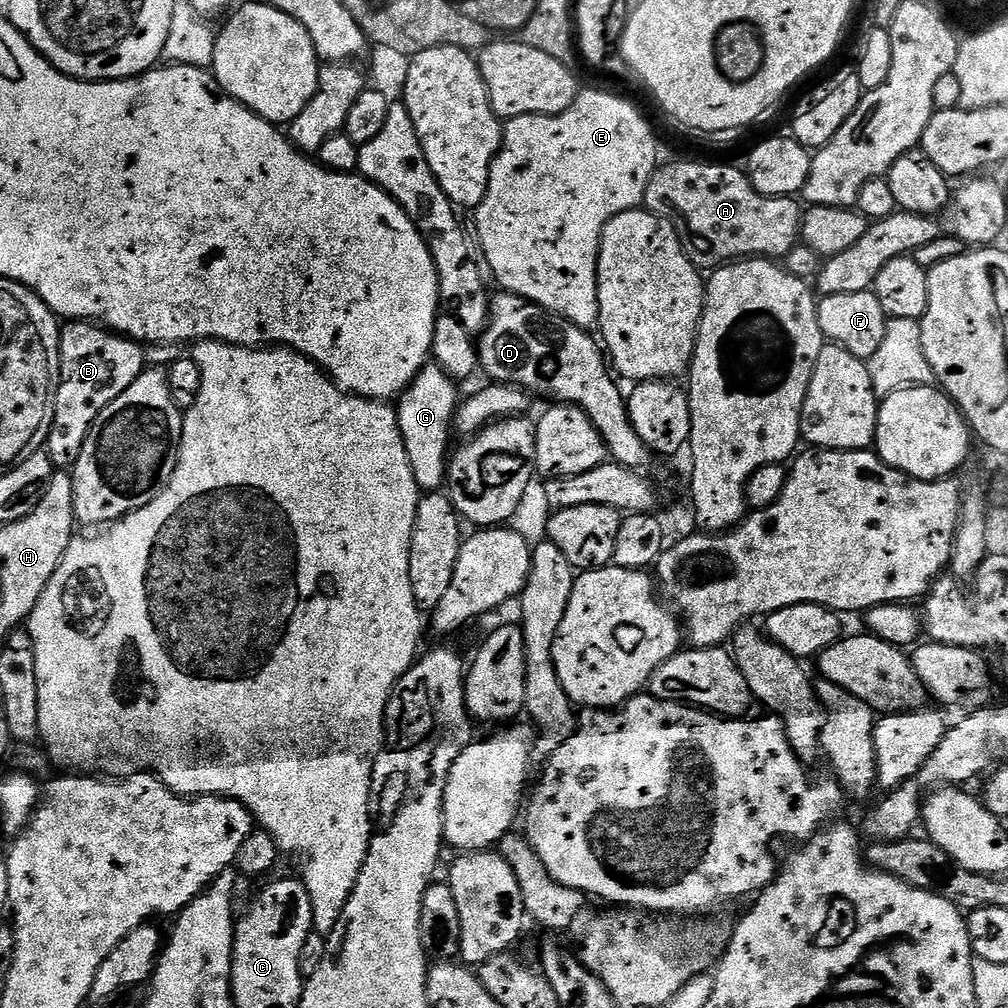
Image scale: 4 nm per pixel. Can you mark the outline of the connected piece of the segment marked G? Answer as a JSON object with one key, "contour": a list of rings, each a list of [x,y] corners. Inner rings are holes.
{"contour":[[[429,362],[417,373],[411,385],[398,397],[395,405],[398,427],[402,434],[402,442],[406,446],[406,458],[410,458],[410,470],[414,470],[414,482],[425,493],[443,489],[448,475],[448,461],[450,459],[450,447],[448,443],[454,437],[454,421],[458,407],[458,395],[456,396],[457,381],[452,380],[435,363]]]}

